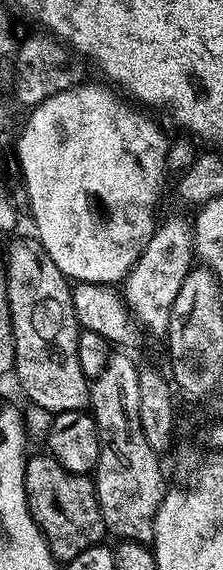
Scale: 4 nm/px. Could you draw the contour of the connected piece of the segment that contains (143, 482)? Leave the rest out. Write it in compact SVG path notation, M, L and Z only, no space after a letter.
M112 354L108 358L108 366L104 374L93 377L90 385L90 403L88 411L94 417L98 427L100 454L98 467L92 473L94 488L98 491L98 505L102 511L102 520L106 523L107 533L118 536L119 541L134 541L149 545L154 538L154 519L158 507L168 487L167 481L162 481L162 468L158 465L159 453L148 446L148 438L144 438L144 430L140 426L140 386L138 385L139 365L134 364L133 355Z

